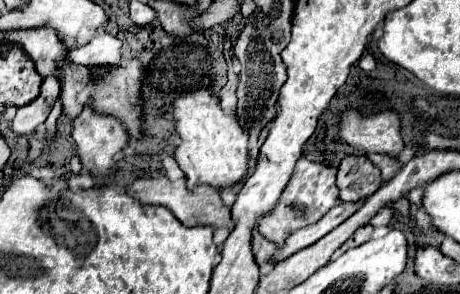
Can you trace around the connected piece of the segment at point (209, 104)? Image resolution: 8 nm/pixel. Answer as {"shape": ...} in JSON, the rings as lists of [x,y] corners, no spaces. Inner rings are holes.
{"shape":[[[210,89],[204,97],[194,97],[194,91],[178,97],[174,101],[174,119],[176,131],[182,137],[180,147],[176,149],[176,161],[186,173],[186,183],[192,189],[198,185],[210,185],[216,191],[232,189],[240,183],[248,171],[248,135],[242,131],[234,115],[224,115],[220,101]]]}

